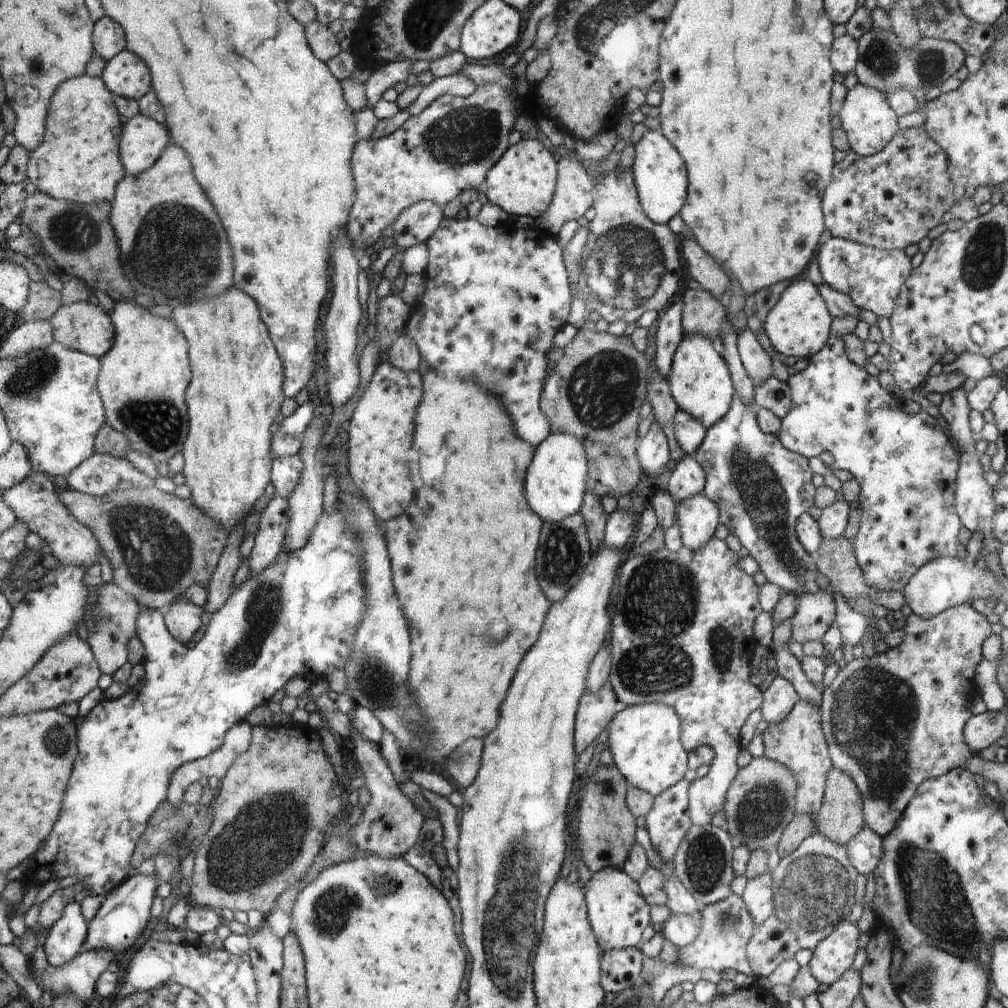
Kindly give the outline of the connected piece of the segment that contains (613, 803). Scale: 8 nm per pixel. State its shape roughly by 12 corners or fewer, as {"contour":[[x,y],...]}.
{"contour":[[599,766],[579,805],[591,873],[623,870],[634,846],[626,779]]}

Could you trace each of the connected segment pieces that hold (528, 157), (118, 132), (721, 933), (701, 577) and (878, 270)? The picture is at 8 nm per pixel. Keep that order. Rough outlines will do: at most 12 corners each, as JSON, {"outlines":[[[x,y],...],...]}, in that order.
{"outlines":[[[537,139],[508,147],[485,194],[532,222],[551,206],[556,160]],[[104,77],[60,85],[29,179],[114,202],[126,120]],[[741,896],[702,907],[700,934],[677,963],[701,974],[734,968],[746,958],[754,926]],[[712,536],[631,555],[609,683],[670,704],[696,826],[723,811],[762,707],[740,610],[758,586]],[[836,237],[818,247],[824,283],[891,316],[913,269],[904,250]]]}

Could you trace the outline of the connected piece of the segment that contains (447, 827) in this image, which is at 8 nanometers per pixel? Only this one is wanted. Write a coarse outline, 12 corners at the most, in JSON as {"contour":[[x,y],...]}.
{"contour":[[423,795],[439,813],[448,866],[459,865],[459,811],[447,797]]}

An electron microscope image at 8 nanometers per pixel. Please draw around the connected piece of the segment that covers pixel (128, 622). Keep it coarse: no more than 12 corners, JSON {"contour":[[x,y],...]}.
{"contour":[[112,580],[89,612],[102,672],[130,661],[142,604]]}

